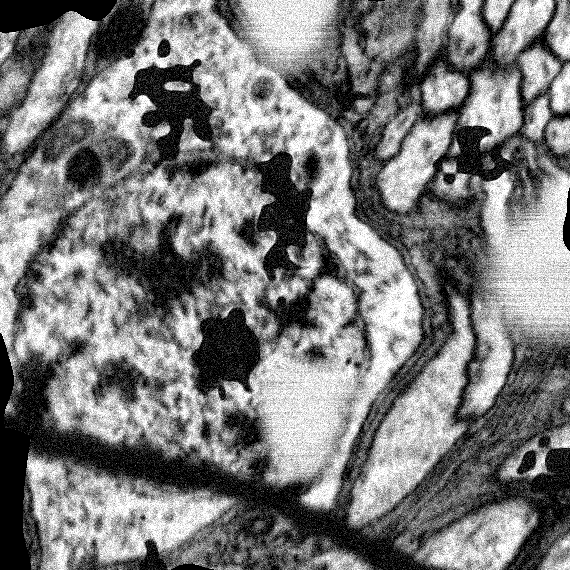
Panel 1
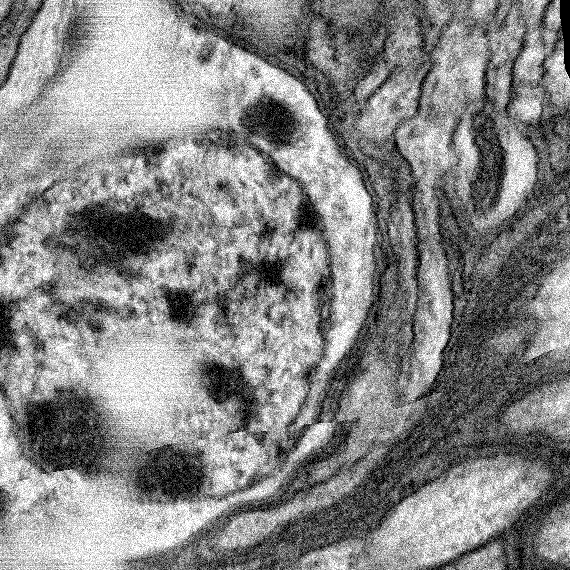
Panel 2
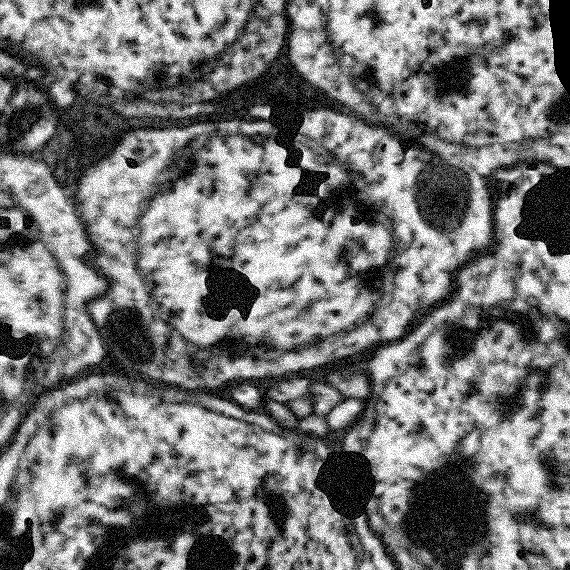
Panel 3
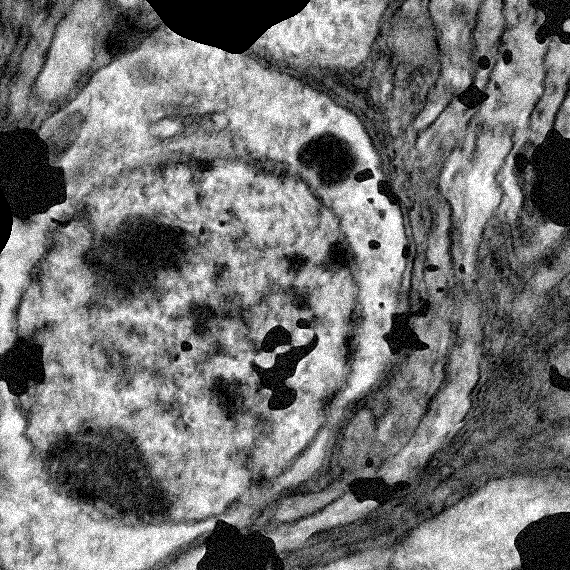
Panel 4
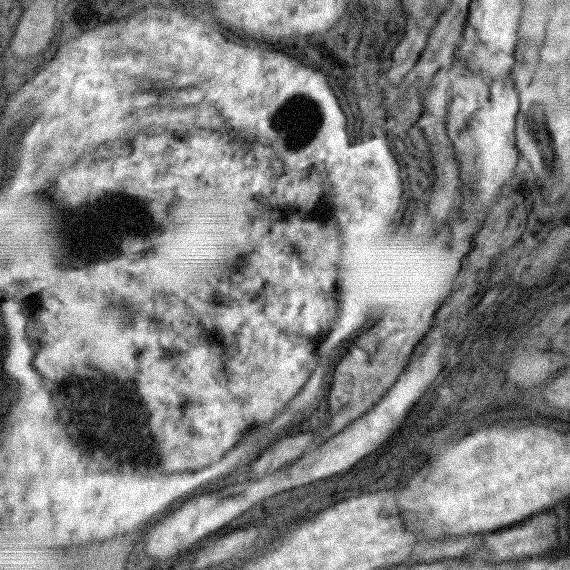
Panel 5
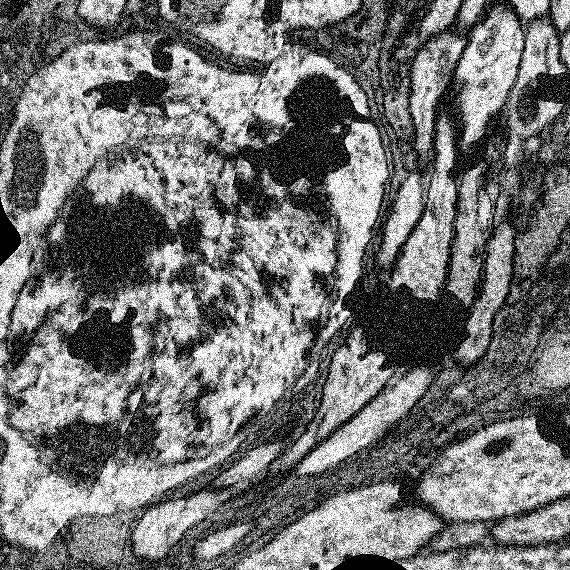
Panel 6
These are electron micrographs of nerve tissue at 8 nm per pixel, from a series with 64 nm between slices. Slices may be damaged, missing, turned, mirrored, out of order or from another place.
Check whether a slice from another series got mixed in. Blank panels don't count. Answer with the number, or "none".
3

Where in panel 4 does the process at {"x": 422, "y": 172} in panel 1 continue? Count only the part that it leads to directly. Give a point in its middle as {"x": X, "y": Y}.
{"x": 446, "y": 134}

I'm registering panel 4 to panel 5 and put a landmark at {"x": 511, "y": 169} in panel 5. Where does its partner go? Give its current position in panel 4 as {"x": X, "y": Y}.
{"x": 494, "y": 209}

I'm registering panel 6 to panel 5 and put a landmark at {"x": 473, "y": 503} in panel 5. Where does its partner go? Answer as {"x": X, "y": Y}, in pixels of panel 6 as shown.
{"x": 475, "y": 496}

